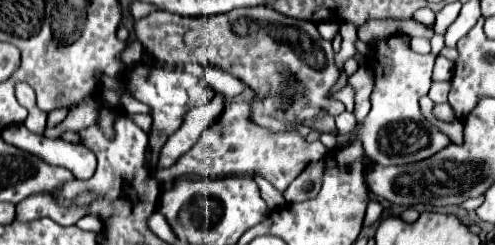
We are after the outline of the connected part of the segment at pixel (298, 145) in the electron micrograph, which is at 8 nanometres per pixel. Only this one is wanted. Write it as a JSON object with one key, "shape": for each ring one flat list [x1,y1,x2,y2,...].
{"shape":[[234,99,224,105,224,111,220,113,218,121,208,123,208,127,202,131,200,139,190,151,186,151,172,167,158,167,154,175,158,175,158,181,166,183,185,175,218,178,246,172,254,176,261,175,278,191,284,191,310,161,320,161,326,155,326,151,328,149,320,141,308,145,304,137,296,131,276,133,256,125,250,119,250,103]]}

